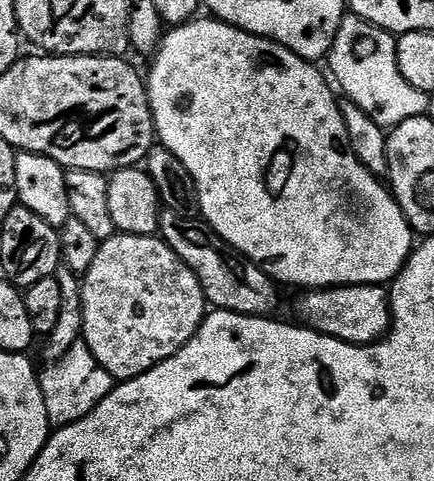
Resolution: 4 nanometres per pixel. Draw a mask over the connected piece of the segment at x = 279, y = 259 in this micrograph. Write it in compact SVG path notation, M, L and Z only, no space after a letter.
M213 16L202 17L195 17L163 33L162 42L152 55L154 63L150 66L150 75L147 73L144 81L154 117L157 141L164 148L168 148L168 152L172 152L172 156L176 156L176 160L180 160L184 168L188 168L196 184L198 208L206 225L216 231L233 250L239 250L249 262L255 262L257 266L262 267L265 274L283 287L303 286L301 289L309 292L326 290L330 286L386 286L393 282L394 277L405 268L406 261L410 259L416 245L416 232L410 227L410 221L406 219L406 213L394 199L393 193L353 152L344 116L341 115L339 99L334 99L335 91L327 75L322 75L315 63L296 56L280 44L220 22Z

